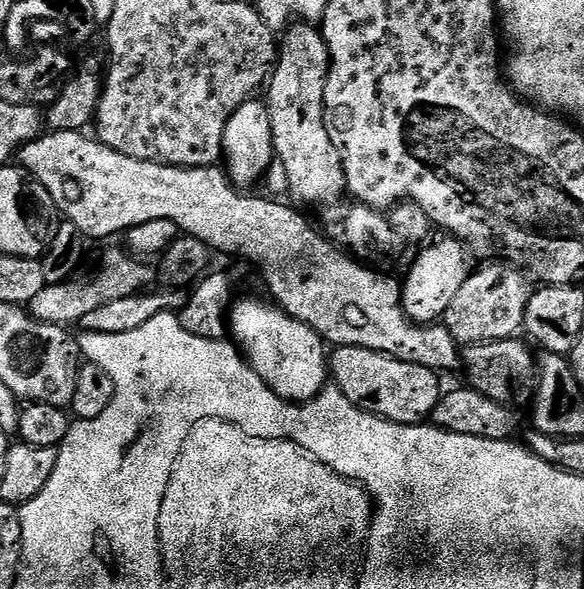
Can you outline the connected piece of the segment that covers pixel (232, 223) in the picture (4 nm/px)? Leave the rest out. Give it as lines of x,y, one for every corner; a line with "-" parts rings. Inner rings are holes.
53,130
51,132
41,133
39,138
35,138
33,142
26,143
18,155
18,162
21,167
29,175
32,174
37,178
39,185
46,191
47,197
52,198
52,202
65,215
67,221
72,222
81,232
85,239
92,238
112,238
115,234
123,235
130,228
134,228
138,224
146,224
146,220
174,220
176,227
185,235
202,240
202,244
206,244
209,250
220,254
233,254
236,258
245,258
248,262
253,262
260,269
260,274
264,277
264,282
268,285
271,301
279,306
281,310
286,311
291,318
297,318
299,322
304,322
314,332
318,332
325,343
331,344
333,347
338,346
357,346
358,348
370,348
374,352
382,352
394,356
398,360
406,360
410,364
422,364
426,368
437,372
445,372
444,370
452,370
461,365
462,350
454,340
454,336
450,336
450,332
442,324
417,324
409,320
404,311
404,305
400,299
402,286
399,281
395,282
392,278
387,278
384,274
379,274
379,269
373,268
371,265
365,264
357,260
351,253
345,252
337,243
329,240
319,229
316,230
299,214
291,205
283,206
283,201
273,200
271,197
255,198
252,192
245,192
243,189
237,188
233,184
231,178
219,165
214,166
163,166
160,162
149,160
146,158
131,158
122,152
118,152
114,148
104,145
103,142
95,137
89,136
87,133
78,130

